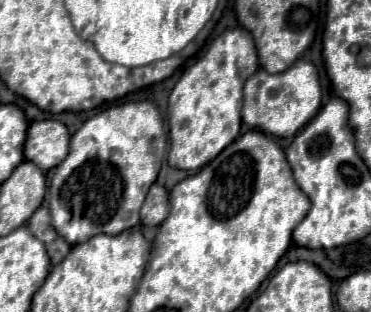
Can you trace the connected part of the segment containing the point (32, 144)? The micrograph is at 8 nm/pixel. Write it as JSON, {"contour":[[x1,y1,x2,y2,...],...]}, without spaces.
{"contour":[[59,120,33,122,27,132,25,158,35,162,43,172,47,172,61,162,61,154,59,154,61,146,63,146,63,160,65,160,69,152,69,130,63,122]]}

